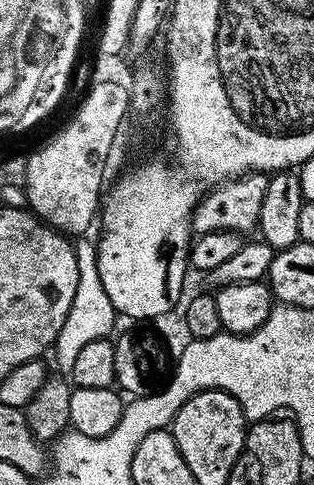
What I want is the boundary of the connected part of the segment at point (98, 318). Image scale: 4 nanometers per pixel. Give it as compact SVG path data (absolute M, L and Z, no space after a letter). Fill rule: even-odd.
M89 235L78 236L73 250L79 263L79 283L75 286L75 299L71 299L71 311L67 311L63 331L59 331L55 346L57 365L61 368L60 372L65 375L69 374L76 357L83 352L83 346L95 339L109 337L112 334L113 324L119 321L117 308L111 303L111 299L107 299L103 279L99 279L96 240Z

